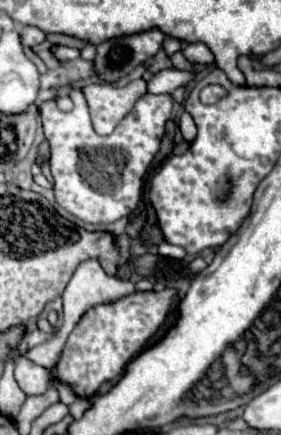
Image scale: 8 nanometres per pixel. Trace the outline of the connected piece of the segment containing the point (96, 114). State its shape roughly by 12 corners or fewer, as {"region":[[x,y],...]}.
{"region":[[145,80],[123,88],[87,84],[93,128],[111,134],[135,100],[147,94]]}

